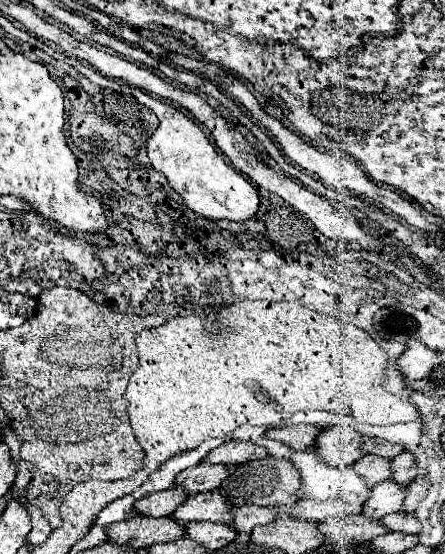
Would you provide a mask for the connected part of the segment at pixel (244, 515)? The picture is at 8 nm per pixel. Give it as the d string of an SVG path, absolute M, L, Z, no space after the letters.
M244 504L244 506L234 506L232 510L232 524L238 534L250 534L252 528L256 526L266 526L274 522L276 510L274 508L262 508L254 504Z

